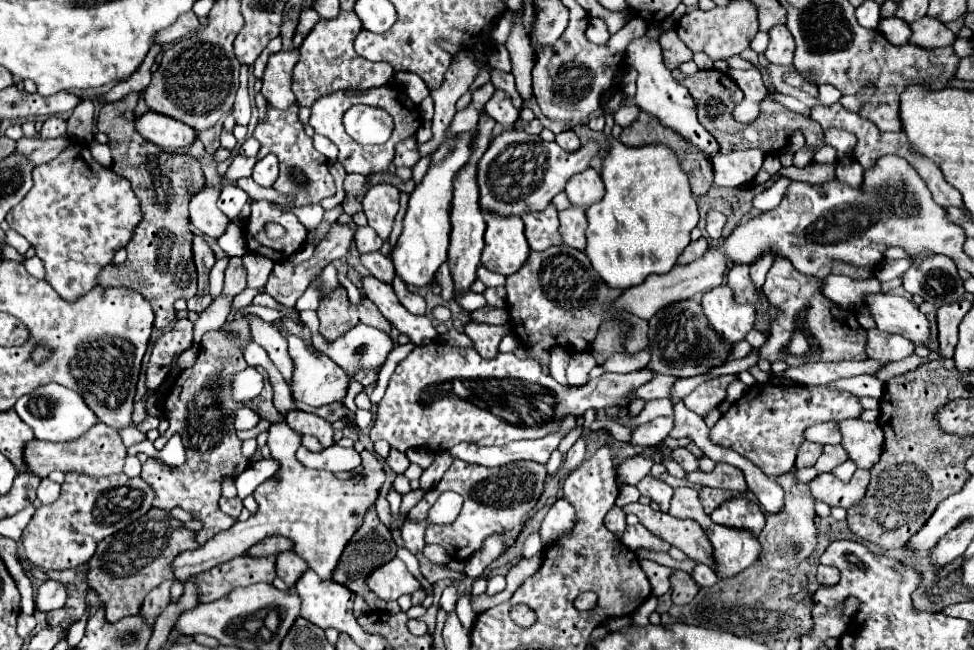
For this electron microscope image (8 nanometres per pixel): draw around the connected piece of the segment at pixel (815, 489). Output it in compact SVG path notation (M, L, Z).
M857 469L847 483L839 481L831 473L819 473L809 485L815 499L831 507L839 505L843 509L849 509L853 505L859 505L859 501L863 499L869 485L869 471Z

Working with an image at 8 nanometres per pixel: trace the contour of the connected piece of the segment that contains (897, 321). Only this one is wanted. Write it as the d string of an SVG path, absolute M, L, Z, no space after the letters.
M879 293L879 295L869 295L865 303L869 305L873 319L881 331L901 335L909 339L913 345L921 347L929 345L929 335L931 335L929 321L905 297Z

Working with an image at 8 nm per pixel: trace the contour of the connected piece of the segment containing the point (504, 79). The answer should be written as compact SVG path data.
M491 69L489 73L491 73L491 83L495 85L495 89L503 89L503 91L511 93L511 95L513 95L513 97L511 97L513 103L521 105L521 97L517 97L519 93L517 93L517 89L515 89L515 85L513 85L513 75L511 75L511 73L497 71L497 69Z

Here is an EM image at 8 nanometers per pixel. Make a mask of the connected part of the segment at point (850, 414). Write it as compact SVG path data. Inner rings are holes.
M763 383L751 387L739 401L731 405L727 415L723 415L711 429L711 441L735 449L749 461L753 461L765 475L777 477L789 473L795 467L795 455L805 441L803 433L809 425L843 421L861 417L863 407L859 397L849 391L839 391L831 387L803 387L803 385L775 385Z

